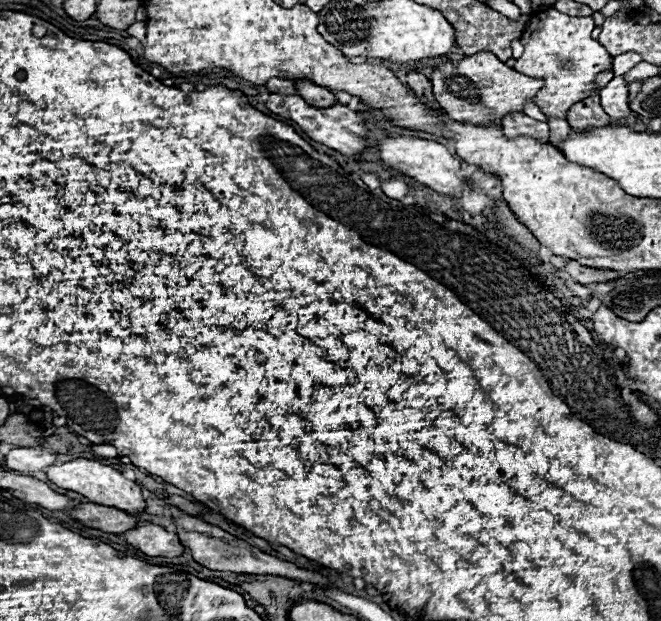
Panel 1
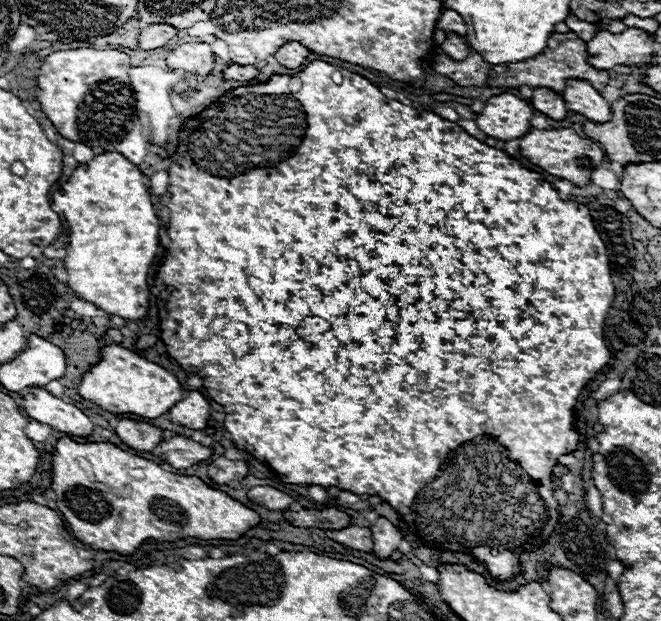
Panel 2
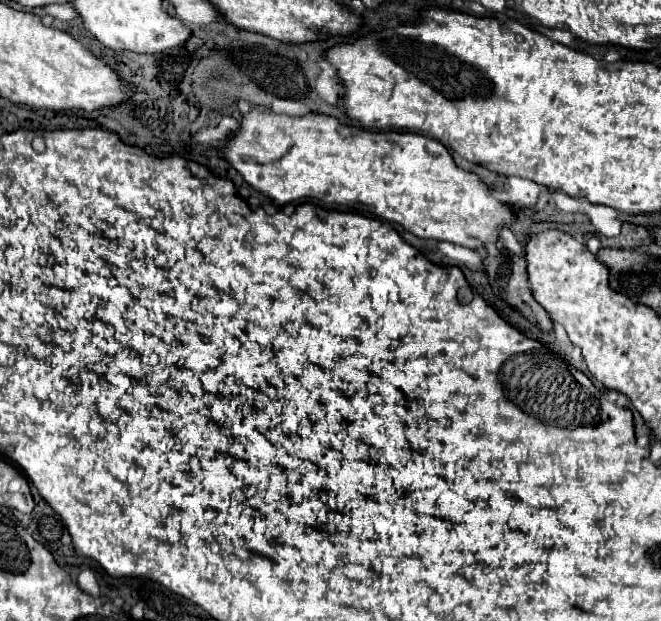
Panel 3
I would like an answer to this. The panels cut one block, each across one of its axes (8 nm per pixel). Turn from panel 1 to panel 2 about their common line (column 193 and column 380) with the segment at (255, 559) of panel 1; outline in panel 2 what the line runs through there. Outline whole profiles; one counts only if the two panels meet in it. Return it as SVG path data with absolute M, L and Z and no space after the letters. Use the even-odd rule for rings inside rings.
M380 516L372 526L370 526L370 532L372 532L372 540L374 540L374 552L382 558L390 556L400 540L402 540L402 532L398 530L398 526L394 526L388 518Z

